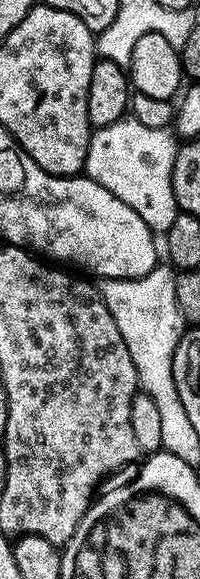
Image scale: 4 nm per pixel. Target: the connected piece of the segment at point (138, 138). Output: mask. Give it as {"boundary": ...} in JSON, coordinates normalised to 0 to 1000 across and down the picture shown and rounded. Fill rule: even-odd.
{"boundary":[[[610,204],[450,233],[420,302],[555,328],[775,404],[825,404],[895,368],[865,333],[865,288],[895,242],[845,221],[715,218],[715,211]]]}

